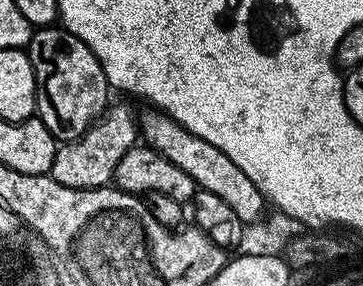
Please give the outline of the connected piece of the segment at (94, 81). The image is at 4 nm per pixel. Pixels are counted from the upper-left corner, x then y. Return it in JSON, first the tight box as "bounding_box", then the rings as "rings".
{"bounding_box":[26,26,109,141],"rings":[[[62,26],[35,28],[26,46],[27,57],[33,62],[35,75],[35,111],[56,141],[75,140],[104,115],[108,107],[109,85],[101,62],[73,33]]]}

